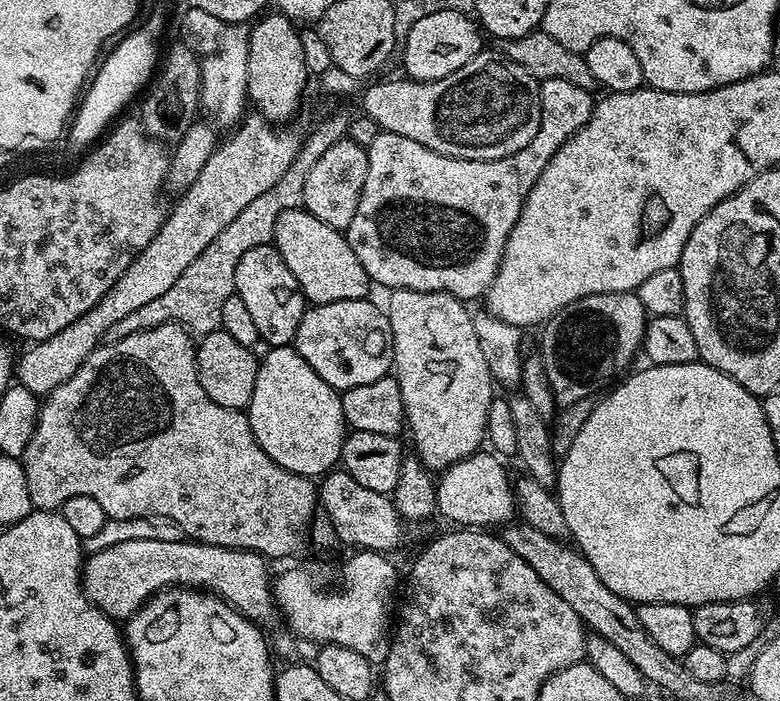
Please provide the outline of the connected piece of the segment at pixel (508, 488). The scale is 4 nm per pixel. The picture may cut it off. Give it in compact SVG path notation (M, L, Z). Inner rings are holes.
M481 450L443 469L442 478L436 484L436 506L439 515L453 520L453 525L477 530L487 529L488 524L504 526L517 515L513 481L503 468L501 457L488 450Z

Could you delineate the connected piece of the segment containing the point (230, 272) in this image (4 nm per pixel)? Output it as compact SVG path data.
M340 112L326 117L310 134L303 139L299 154L286 170L286 174L265 193L260 194L249 206L242 210L232 222L209 246L182 272L178 281L174 282L159 298L146 302L138 310L126 314L121 321L114 322L103 334L102 342L113 345L122 338L129 337L142 329L169 323L181 324L197 335L217 331L221 324L222 304L226 298L235 295L236 268L242 253L254 246L269 244L275 239L276 222L286 210L301 207L304 202L304 190L307 175L322 158L323 154L336 141L345 139L348 130L349 115Z

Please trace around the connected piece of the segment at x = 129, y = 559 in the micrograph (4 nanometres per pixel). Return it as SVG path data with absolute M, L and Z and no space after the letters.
M137 538L120 542L91 553L85 559L82 569L82 583L86 598L95 608L101 608L106 615L117 622L127 621L150 597L165 588L195 588L218 596L257 626L265 626L278 616L278 600L274 595L274 576L268 573L269 561L259 552L249 552L243 548L223 548L213 544L202 544L199 540L181 538L159 540L158 538Z

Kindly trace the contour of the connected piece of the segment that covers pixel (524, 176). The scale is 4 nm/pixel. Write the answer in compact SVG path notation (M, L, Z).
M566 78L541 80L539 85L540 125L538 126L538 134L534 134L532 142L522 150L518 150L518 154L510 154L506 158L498 158L497 160L463 160L453 156L443 156L426 146L422 146L422 142L414 142L397 132L381 130L378 138L374 138L374 142L367 148L368 169L366 170L366 182L362 186L362 194L358 198L358 210L354 214L354 222L350 222L350 226L346 230L350 250L354 250L354 254L358 254L358 262L362 262L362 270L366 270L368 279L373 285L381 284L384 290L405 288L406 290L422 290L423 292L449 292L451 296L456 296L465 302L473 302L472 300L478 299L479 296L481 299L487 293L488 287L492 285L494 278L498 274L498 266L504 253L504 247L518 222L524 199L528 197L530 190L538 182L542 170L546 170L550 158L554 158L557 150L574 133L582 130L582 126L586 126L586 122L592 116L594 96L592 96L593 93L589 89L582 86L574 86L574 82L566 82Z

